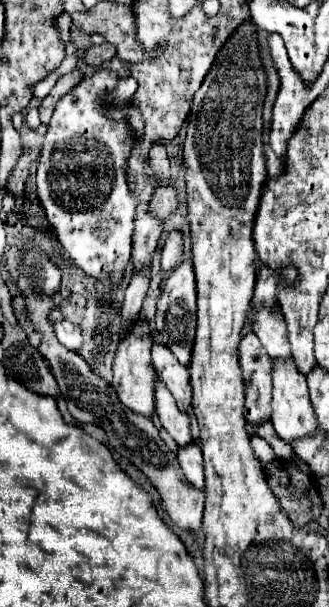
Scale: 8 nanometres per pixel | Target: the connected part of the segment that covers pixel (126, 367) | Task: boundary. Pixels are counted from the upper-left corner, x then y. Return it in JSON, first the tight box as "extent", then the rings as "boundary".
{"extent":[112,322,154,418],"boundary":[[[138,322],[122,340],[114,356],[114,380],[112,388],[116,390],[120,402],[134,410],[136,414],[142,414],[146,418],[152,418],[154,414],[154,370],[150,368],[150,346],[152,336],[146,322]]]}

